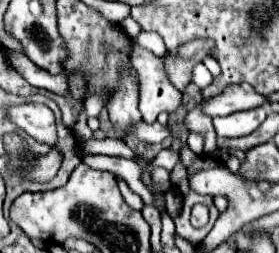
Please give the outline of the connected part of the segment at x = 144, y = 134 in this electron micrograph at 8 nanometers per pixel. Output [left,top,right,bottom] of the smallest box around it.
[134,121,174,143]

